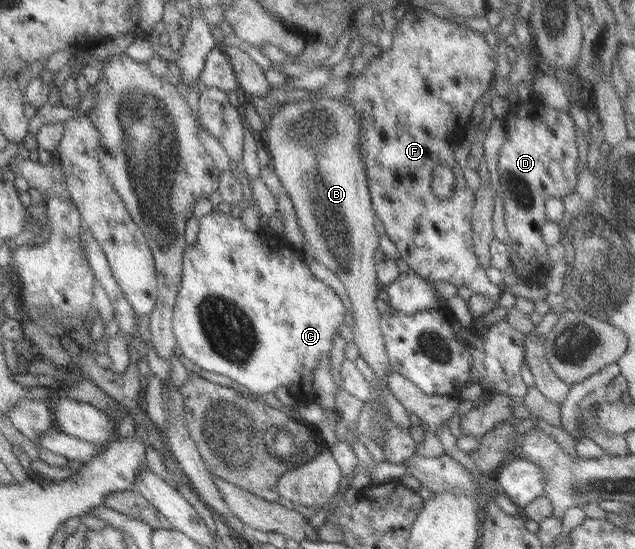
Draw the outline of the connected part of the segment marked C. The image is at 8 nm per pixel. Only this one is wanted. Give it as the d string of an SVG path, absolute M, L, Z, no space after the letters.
M213 210L209 215L205 214L199 220L196 241L184 250L181 260L181 280L172 308L171 330L180 353L189 359L194 365L212 371L216 375L224 375L238 387L246 387L254 395L270 395L278 387L286 387L287 393L296 403L307 403L315 400L314 390L312 389L312 370L318 363L320 357L326 357L330 361L332 341L336 337L338 327L342 325L346 310L338 296L330 286L322 280L314 278L308 271L308 266L304 262L303 253L300 250L285 243L280 236L273 232L263 231L259 233L250 232L240 221L240 218Z

